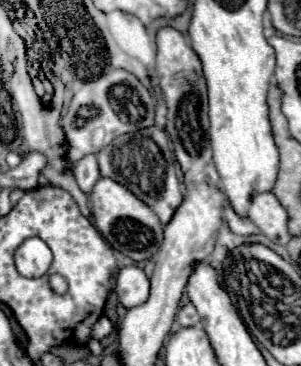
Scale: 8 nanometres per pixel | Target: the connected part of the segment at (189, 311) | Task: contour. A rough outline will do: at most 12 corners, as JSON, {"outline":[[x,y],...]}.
{"outline":[[192,304],[178,312],[180,326],[200,324],[200,316]]}

